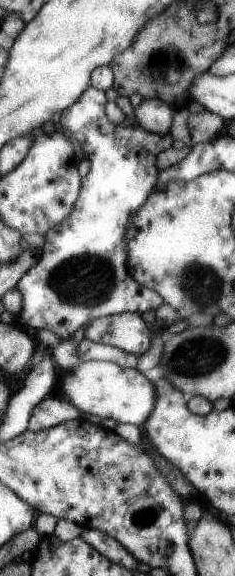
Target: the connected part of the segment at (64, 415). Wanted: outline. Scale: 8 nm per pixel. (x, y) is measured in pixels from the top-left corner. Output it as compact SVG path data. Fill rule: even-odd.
M60 393L44 398L35 408L29 421L29 429L40 431L57 426L59 423L81 418L82 411Z

